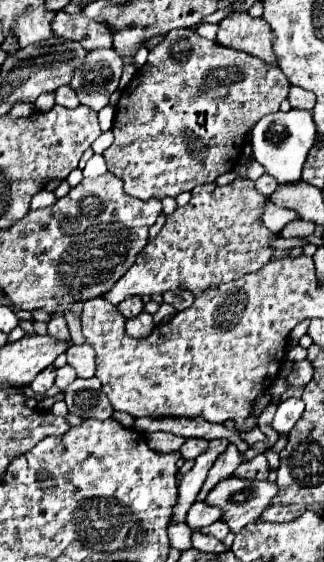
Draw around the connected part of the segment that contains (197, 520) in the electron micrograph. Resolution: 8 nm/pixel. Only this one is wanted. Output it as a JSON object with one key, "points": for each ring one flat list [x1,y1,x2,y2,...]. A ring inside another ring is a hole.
{"points":[[194,502,188,510,188,516,186,516,186,524,190,528,210,526,216,520,220,520,220,510,216,510,214,506,208,506,206,502]]}

